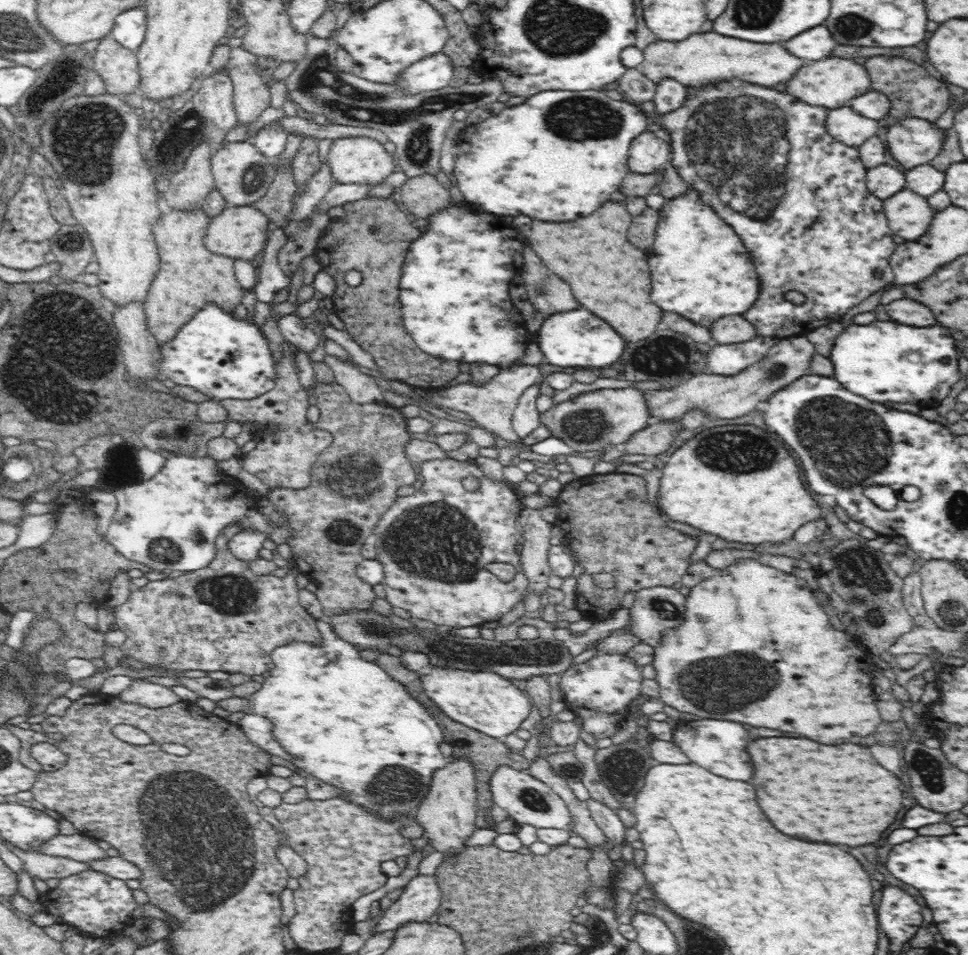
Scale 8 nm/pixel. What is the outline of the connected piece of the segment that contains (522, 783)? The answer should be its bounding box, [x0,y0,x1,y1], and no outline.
[489,763,572,829]

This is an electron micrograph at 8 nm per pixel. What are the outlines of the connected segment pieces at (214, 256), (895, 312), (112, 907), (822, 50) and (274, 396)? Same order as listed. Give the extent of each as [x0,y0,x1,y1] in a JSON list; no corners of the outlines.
[[143,206,244,340],[886,299,938,327],[43,870,138,937],[784,26,836,61],[222,342,333,490]]

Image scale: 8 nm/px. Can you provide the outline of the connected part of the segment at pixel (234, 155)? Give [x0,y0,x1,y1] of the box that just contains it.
[211,141,275,206]

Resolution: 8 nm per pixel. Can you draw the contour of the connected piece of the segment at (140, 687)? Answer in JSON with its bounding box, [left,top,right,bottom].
[118,680,182,708]

